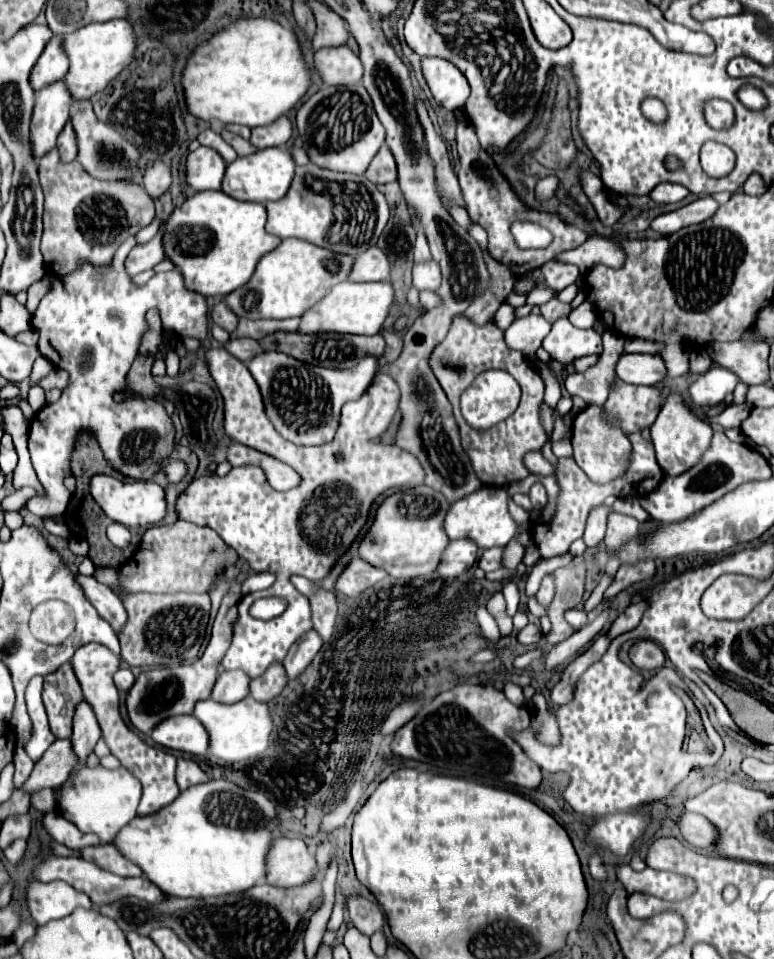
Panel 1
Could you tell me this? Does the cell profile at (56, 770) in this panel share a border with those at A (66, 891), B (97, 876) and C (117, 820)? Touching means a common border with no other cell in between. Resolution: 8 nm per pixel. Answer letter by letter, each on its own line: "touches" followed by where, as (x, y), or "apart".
A: apart
B: apart
C: touches (64, 784)

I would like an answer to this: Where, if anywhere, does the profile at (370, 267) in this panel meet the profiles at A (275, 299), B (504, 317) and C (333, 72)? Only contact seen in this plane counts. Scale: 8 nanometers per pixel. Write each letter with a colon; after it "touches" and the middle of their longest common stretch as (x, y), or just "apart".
A: touches (351, 268)
B: apart
C: apart

